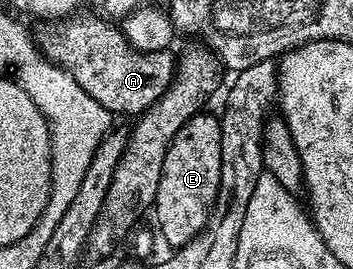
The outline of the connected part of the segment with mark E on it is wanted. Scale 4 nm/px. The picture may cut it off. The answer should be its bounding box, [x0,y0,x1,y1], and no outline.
[156,114,222,250]

